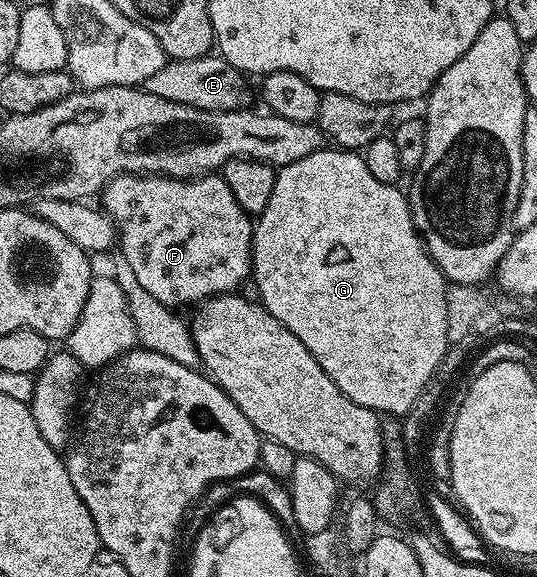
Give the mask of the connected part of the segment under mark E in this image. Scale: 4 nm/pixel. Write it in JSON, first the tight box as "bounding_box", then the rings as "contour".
{"bounding_box":[142,54,252,112],"contour":[[[209,54],[190,58],[189,60],[169,59],[150,78],[146,78],[142,87],[157,98],[166,98],[170,102],[182,102],[186,106],[194,106],[198,110],[211,112],[239,112],[247,109],[252,100],[248,93],[245,73],[240,72],[230,62],[226,62],[219,54]]]}

